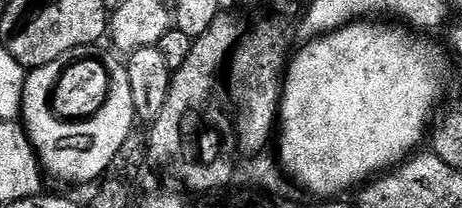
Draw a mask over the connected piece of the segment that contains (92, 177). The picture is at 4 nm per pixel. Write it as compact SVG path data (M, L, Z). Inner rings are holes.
M82 46L73 52L65 52L65 56L49 64L34 67L26 75L23 84L21 125L31 137L44 171L63 182L98 183L110 171L113 156L121 152L121 144L125 144L125 140L137 126L127 68L118 57L111 61L111 74L115 74L115 94L111 94L111 106L107 106L107 110L103 110L103 114L99 114L95 122L87 122L87 126L59 126L59 122L51 118L51 113L47 111L47 86L55 82L55 74L59 74L59 66L63 66L63 62L71 62L71 58L83 58L87 49L88 47Z

